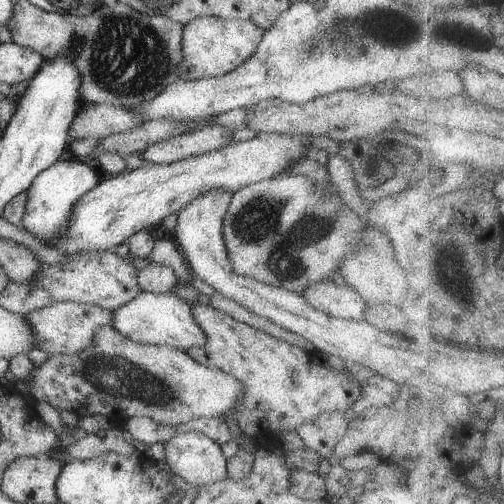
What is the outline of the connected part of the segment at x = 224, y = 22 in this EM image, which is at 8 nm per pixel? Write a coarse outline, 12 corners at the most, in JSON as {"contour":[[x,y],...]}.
{"contour":[[201,16],[183,27],[182,81],[233,71],[265,29]]}

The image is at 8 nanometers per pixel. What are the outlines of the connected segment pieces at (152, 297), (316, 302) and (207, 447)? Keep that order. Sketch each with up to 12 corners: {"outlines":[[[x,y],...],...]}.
{"outlines":[[[140,291],[111,326],[145,345],[185,351],[206,333],[174,293]],[[330,279],[313,282],[302,296],[334,318],[365,319],[358,292]],[[196,431],[164,443],[174,475],[192,486],[228,478],[220,445]]]}

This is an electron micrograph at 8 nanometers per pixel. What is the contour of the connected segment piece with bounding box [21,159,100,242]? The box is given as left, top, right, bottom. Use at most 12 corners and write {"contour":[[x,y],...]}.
{"contour":[[58,159],[28,187],[22,228],[50,242],[99,183],[86,162]]}

